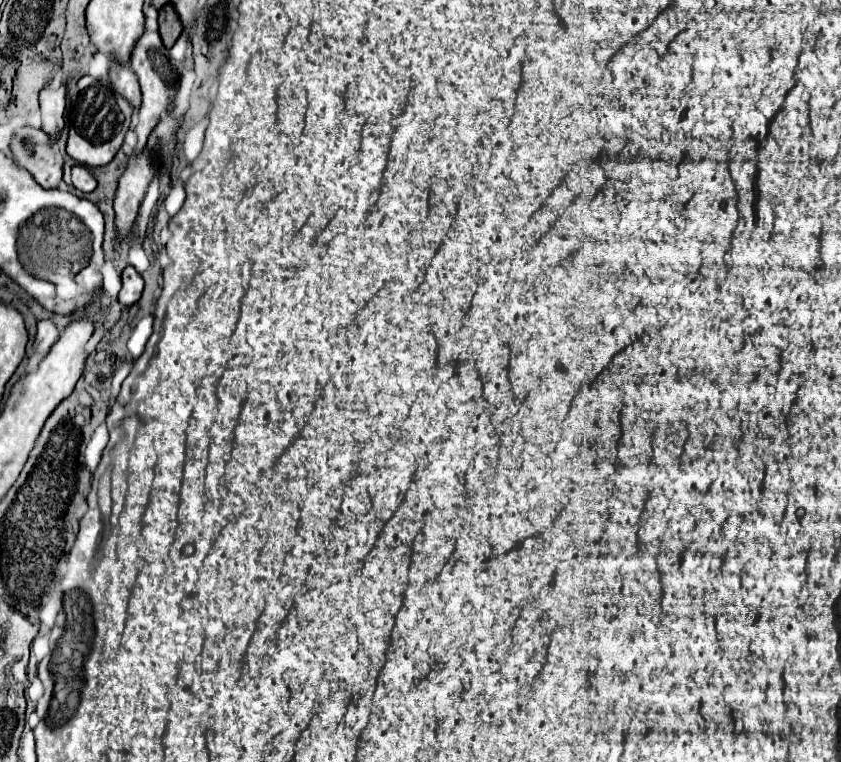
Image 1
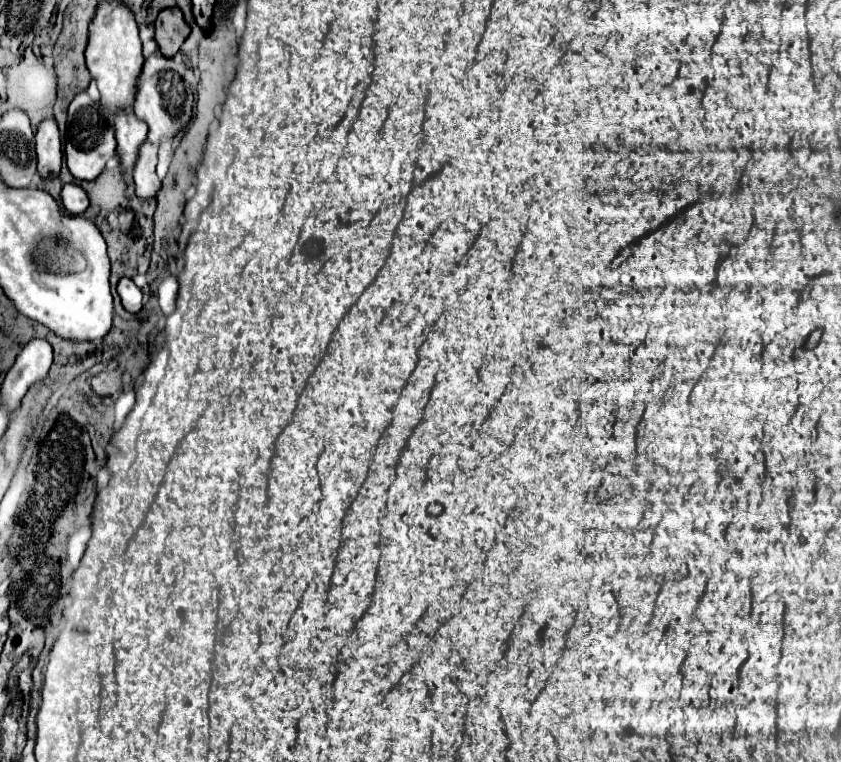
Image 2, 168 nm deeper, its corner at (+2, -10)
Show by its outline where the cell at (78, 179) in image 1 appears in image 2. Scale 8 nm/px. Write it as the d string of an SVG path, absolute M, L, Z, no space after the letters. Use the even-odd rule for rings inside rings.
M73 183L63 185L61 199L63 199L63 207L65 207L67 213L71 213L71 215L81 215L81 213L89 207L89 197L87 197L87 193L85 193L79 185L73 185Z

